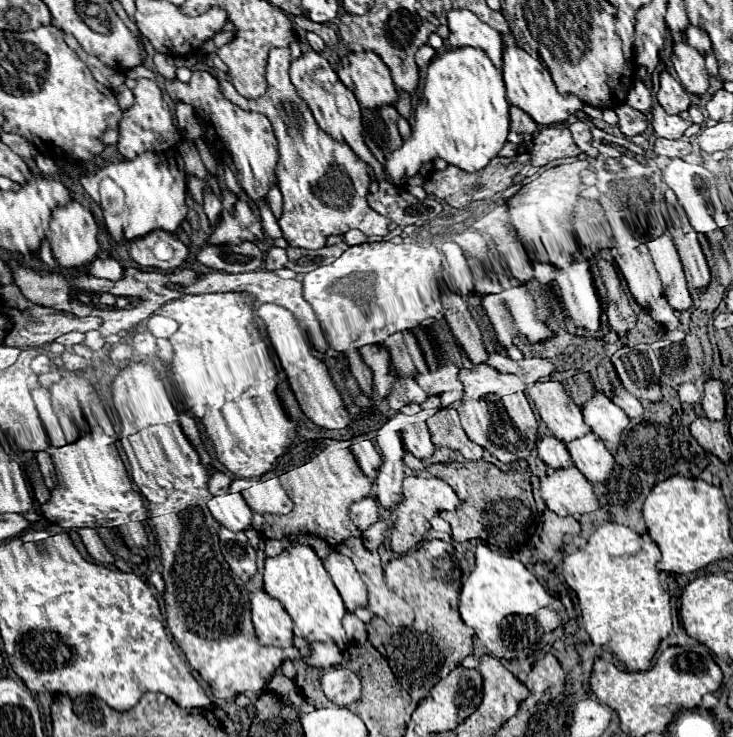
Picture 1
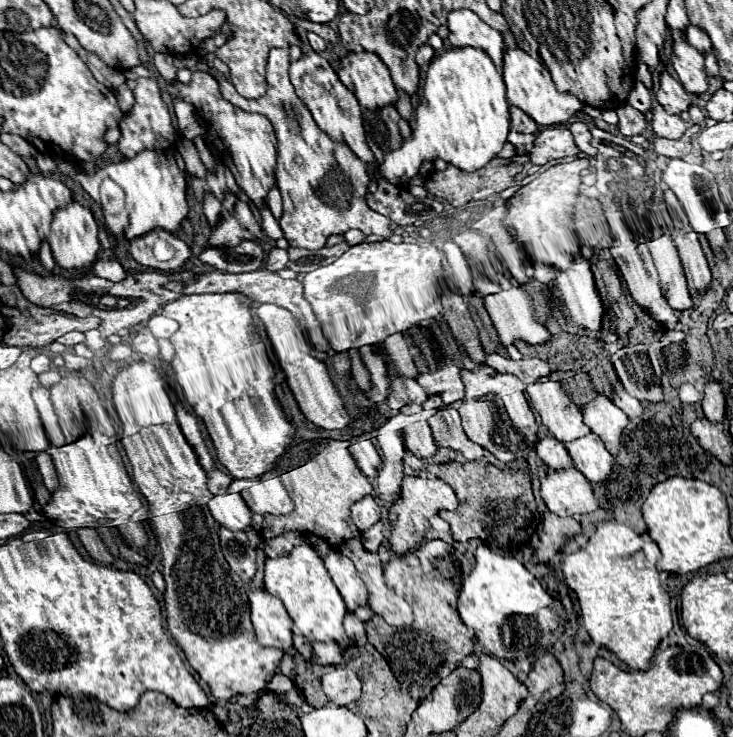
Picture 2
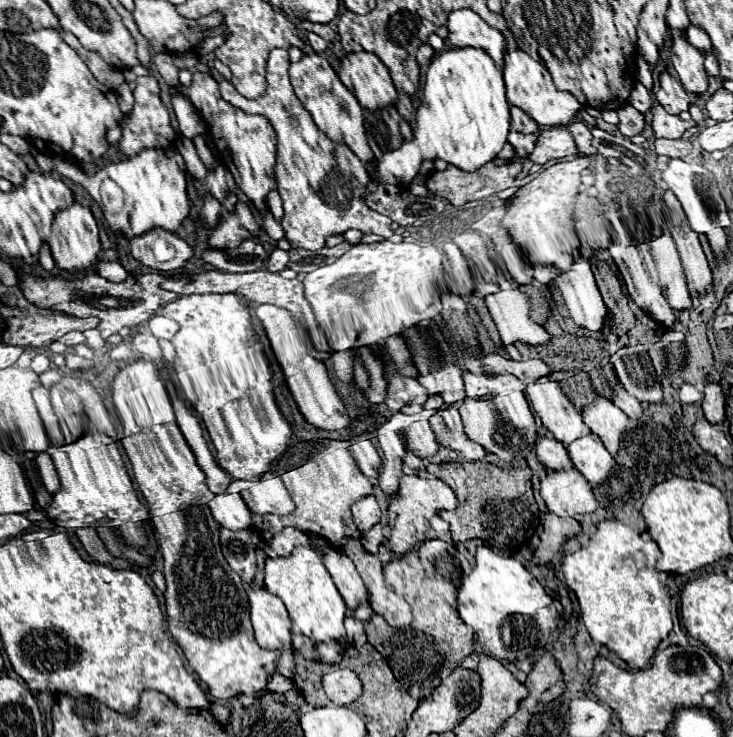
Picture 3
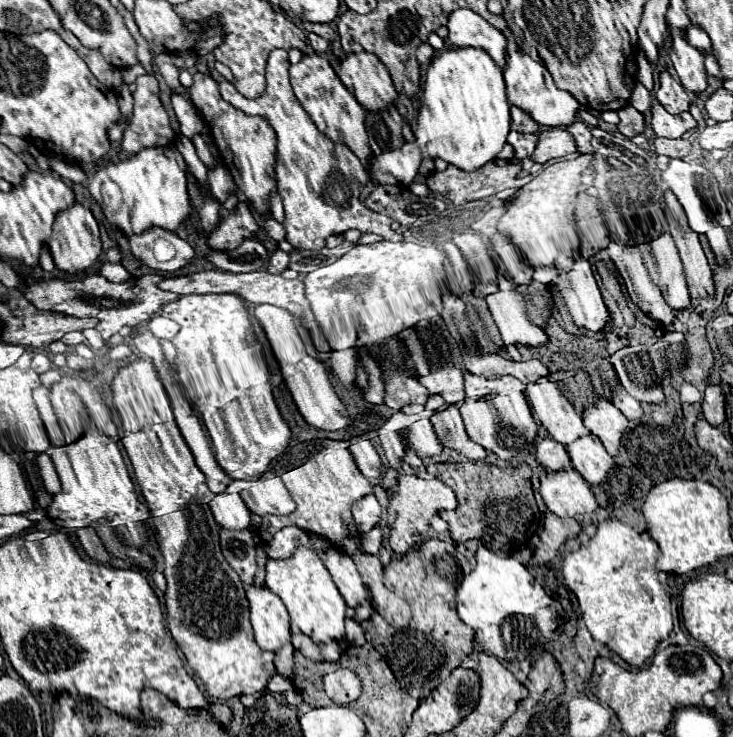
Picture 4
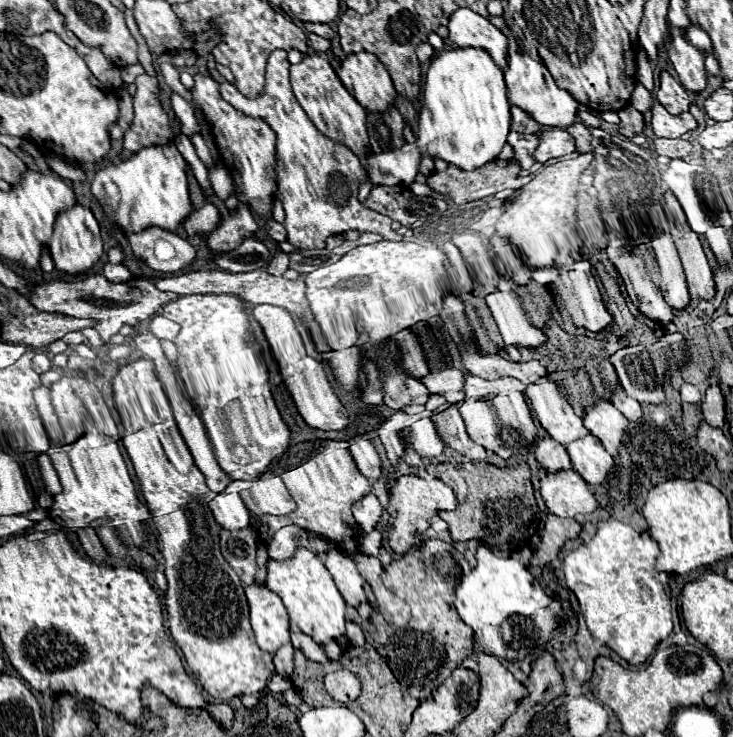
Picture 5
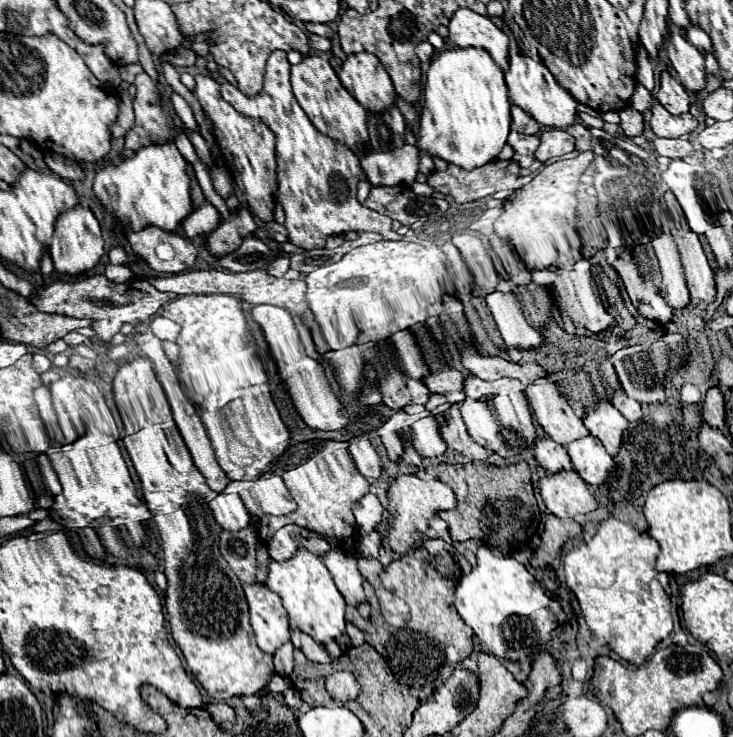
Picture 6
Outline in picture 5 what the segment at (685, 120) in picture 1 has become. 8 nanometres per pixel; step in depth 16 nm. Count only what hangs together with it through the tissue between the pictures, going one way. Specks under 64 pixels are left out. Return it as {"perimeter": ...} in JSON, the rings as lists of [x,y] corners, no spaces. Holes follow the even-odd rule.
{"perimeter":[[[654,102],[654,106],[652,106],[652,130],[656,136],[680,138],[682,134],[696,130],[696,126],[698,126],[698,122],[694,120],[694,116],[690,112],[684,112],[684,118],[674,116],[660,102]]]}

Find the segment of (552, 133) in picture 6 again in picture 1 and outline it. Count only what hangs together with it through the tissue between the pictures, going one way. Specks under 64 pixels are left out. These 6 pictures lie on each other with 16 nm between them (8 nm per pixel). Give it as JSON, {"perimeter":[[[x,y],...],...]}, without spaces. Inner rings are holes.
{"perimeter":[[[562,124],[540,128],[534,138],[534,148],[530,152],[532,166],[546,166],[552,160],[562,158],[574,158],[580,154],[580,148],[576,146],[570,130]]]}

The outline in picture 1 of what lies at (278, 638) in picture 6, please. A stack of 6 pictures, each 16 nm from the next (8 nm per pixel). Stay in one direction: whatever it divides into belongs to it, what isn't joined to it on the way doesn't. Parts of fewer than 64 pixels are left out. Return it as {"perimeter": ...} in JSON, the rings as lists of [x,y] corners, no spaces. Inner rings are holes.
{"perimeter":[[[264,590],[250,592],[252,622],[256,628],[256,638],[264,646],[290,648],[292,646],[292,618],[284,612],[284,606],[268,596]]]}

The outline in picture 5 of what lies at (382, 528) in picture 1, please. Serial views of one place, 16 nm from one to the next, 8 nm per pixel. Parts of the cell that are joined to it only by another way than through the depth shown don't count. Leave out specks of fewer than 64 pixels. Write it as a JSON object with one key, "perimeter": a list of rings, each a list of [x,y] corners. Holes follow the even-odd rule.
{"perimeter":[[[372,530],[368,534],[360,534],[358,552],[364,554],[364,556],[378,556],[380,542],[382,542],[382,534],[378,530]]]}

